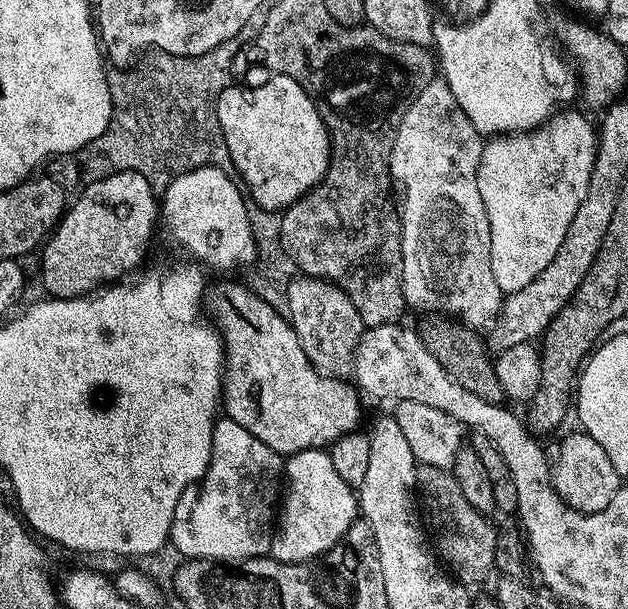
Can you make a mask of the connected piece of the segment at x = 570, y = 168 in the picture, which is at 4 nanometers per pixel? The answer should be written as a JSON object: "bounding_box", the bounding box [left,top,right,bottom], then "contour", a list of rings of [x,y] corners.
{"bounding_box":[477,114,598,296],"contour":[[[559,114],[528,132],[510,132],[497,136],[481,147],[477,183],[491,228],[491,272],[495,272],[495,284],[499,284],[505,296],[526,287],[554,259],[591,181],[592,168],[596,162],[598,131],[594,123],[581,122],[577,114]]]}

